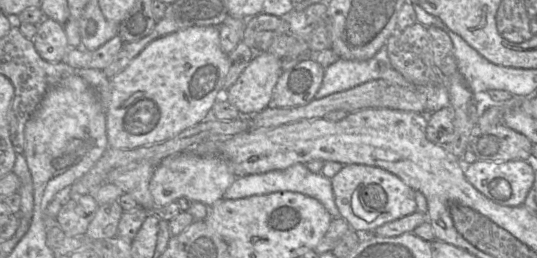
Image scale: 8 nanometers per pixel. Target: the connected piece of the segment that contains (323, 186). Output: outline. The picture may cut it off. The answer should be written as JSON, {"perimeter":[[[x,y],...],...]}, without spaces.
{"perimeter":[[[295,164],[283,170],[272,170],[261,174],[237,177],[231,186],[225,191],[223,199],[241,199],[256,195],[266,195],[275,192],[298,192],[318,200],[333,219],[341,217],[335,204],[331,179],[322,173],[311,172],[305,164]]]}

